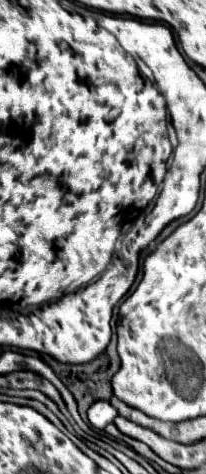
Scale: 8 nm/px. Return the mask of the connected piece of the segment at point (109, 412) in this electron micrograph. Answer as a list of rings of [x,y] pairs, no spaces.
[[[95,402],[91,408],[89,408],[89,422],[93,428],[97,430],[103,430],[107,424],[111,424],[115,418],[119,416],[119,412],[109,404],[109,402]]]

